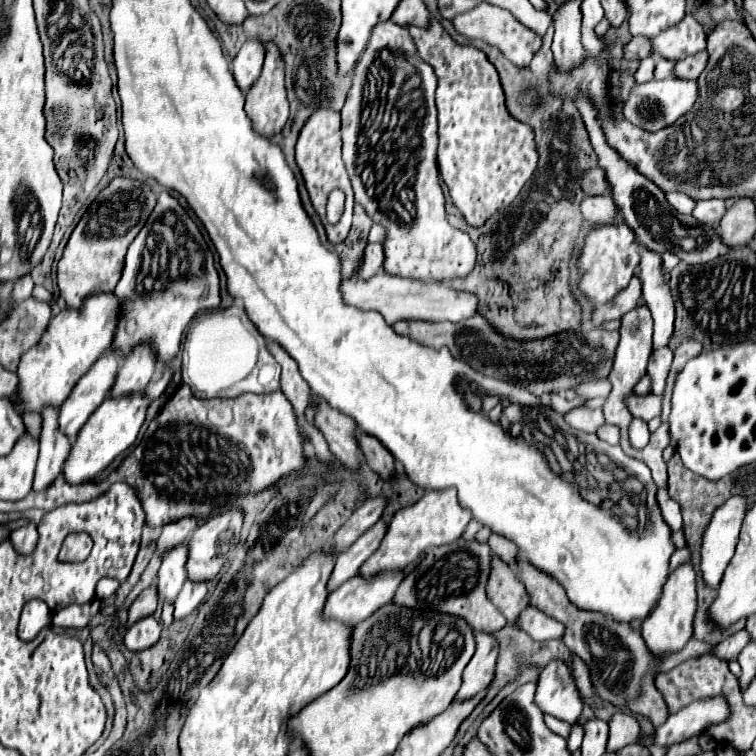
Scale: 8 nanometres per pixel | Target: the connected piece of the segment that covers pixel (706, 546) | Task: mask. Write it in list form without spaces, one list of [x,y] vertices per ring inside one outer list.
[[[731,497],[719,509],[715,509],[711,523],[705,527],[701,541],[701,575],[705,585],[717,589],[727,563],[731,561],[741,523],[751,505],[747,497]]]

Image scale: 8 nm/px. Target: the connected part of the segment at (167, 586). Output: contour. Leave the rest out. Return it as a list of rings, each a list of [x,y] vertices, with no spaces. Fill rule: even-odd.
[[[179,545],[171,549],[157,573],[157,595],[163,603],[173,603],[185,583],[185,557],[187,547]]]

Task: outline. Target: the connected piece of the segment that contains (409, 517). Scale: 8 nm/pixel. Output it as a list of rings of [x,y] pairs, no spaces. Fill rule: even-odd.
[[[455,489],[425,493],[417,503],[407,505],[393,515],[393,521],[389,523],[389,529],[387,529],[379,549],[361,565],[359,577],[365,577],[369,581],[371,577],[377,577],[383,571],[407,569],[407,567],[415,565],[429,547],[447,545],[447,543],[457,541],[461,537],[461,533],[465,531],[467,523],[471,521],[471,517],[473,515],[469,513],[469,509],[465,509],[459,503]]]

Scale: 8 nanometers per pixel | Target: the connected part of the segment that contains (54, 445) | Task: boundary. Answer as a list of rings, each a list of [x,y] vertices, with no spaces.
[[[43,409],[43,431],[41,431],[41,451],[33,479],[33,491],[45,491],[61,473],[61,465],[71,451],[71,441],[57,431],[57,409]]]

